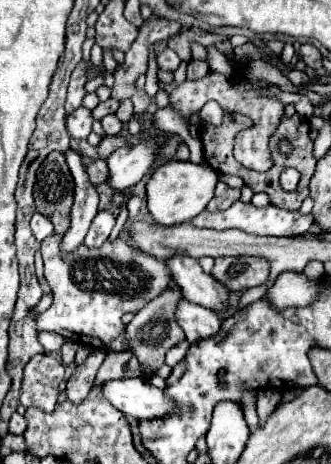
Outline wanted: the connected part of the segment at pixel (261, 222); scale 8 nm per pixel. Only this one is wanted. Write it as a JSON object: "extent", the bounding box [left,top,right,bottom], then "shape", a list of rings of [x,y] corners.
{"extent":[192,201,312,237],"shape":[[[236,201],[232,207],[228,207],[224,211],[214,211],[214,213],[204,211],[204,213],[200,213],[192,221],[192,225],[194,227],[200,227],[200,229],[218,229],[218,231],[224,231],[224,229],[240,229],[244,233],[264,235],[264,237],[298,237],[298,235],[304,235],[310,229],[312,215],[300,215],[300,211],[288,213],[286,209],[276,209],[274,205],[254,207],[252,203]]]}

